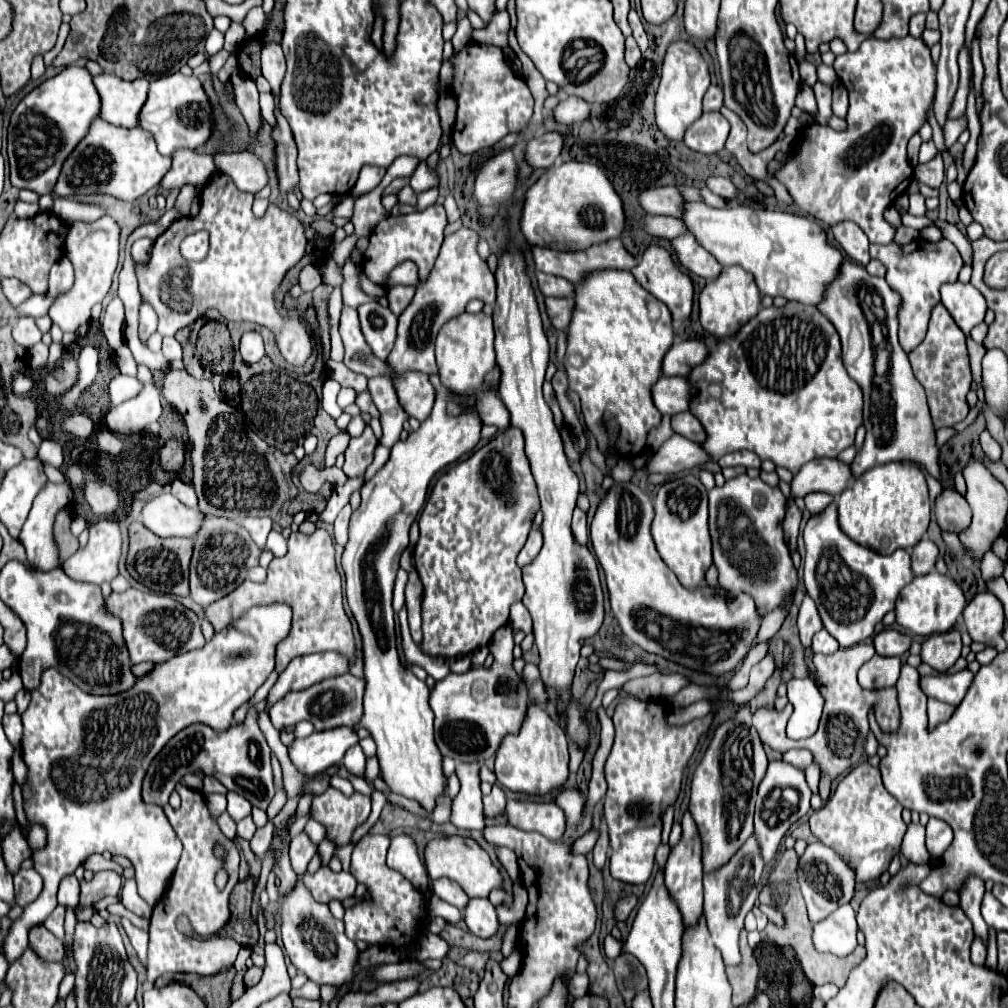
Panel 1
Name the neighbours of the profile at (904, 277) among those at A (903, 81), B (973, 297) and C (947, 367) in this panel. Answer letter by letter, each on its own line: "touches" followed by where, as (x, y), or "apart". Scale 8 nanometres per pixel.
A: touches (881, 243)
B: touches (941, 285)
C: touches (927, 328)

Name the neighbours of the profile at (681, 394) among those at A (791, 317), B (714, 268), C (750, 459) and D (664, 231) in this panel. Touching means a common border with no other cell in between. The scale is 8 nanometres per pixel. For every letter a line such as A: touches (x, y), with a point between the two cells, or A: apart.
A: touches (695, 390)
B: apart
C: apart
D: apart

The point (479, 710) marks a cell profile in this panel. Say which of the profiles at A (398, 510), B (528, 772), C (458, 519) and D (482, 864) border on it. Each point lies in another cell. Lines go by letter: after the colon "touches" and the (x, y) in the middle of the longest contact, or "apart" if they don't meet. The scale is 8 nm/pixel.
A: touches (433, 725)
B: touches (518, 730)
C: touches (496, 631)
D: apart

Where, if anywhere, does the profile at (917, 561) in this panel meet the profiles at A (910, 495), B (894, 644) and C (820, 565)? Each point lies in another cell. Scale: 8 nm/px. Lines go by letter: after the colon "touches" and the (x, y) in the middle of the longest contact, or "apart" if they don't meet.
A: touches (917, 543)
B: apart
C: touches (911, 565)

